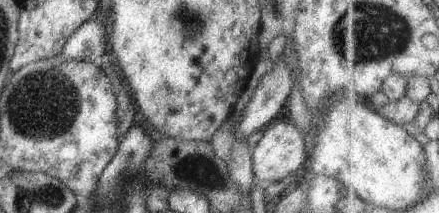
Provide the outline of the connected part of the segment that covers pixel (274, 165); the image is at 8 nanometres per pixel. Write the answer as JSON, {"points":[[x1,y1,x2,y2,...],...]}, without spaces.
{"points":[[276,121,271,123,251,153,251,170,254,181,265,185,266,181,272,183,294,173,298,167,305,166,307,148,308,141,302,137,302,133,292,122]]}

